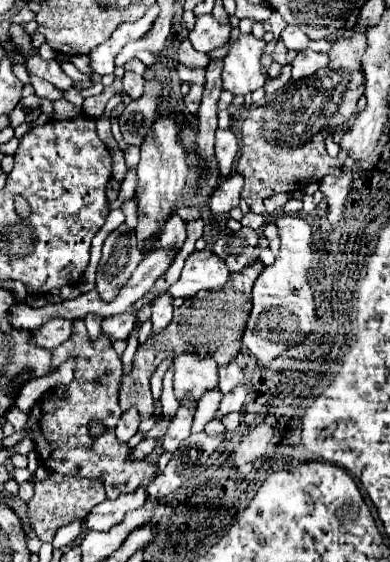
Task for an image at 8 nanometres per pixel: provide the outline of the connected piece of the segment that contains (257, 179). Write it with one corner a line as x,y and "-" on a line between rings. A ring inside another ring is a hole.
357,31
351,37
341,37
331,45
329,67
319,75
291,81
265,105
251,107
241,123
241,157
237,171
245,177
241,197
251,211
259,213
259,201
277,193
293,193
309,183
321,181
325,175
341,175
341,161
329,157
325,137
353,115
359,97
363,95
361,55
365,51
365,33

